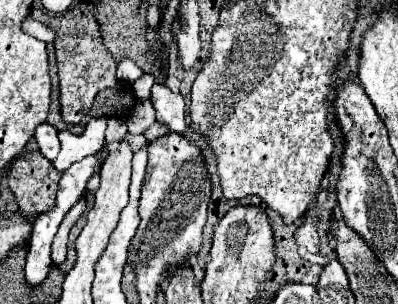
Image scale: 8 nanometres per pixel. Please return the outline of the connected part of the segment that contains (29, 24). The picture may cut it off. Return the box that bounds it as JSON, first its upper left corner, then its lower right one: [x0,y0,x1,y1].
[23,16,55,42]

